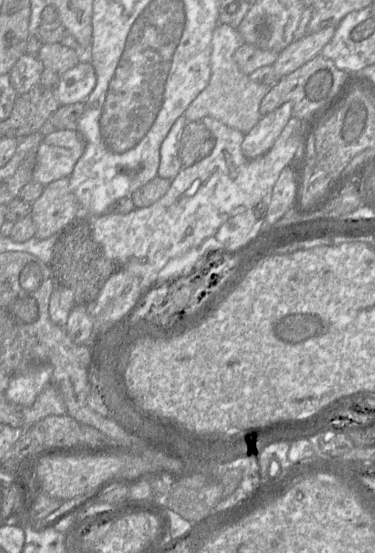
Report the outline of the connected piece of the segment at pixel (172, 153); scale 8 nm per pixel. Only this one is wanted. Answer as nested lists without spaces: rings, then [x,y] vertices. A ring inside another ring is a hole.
[[[180,116],[171,127],[160,147],[158,176],[173,180],[183,168],[178,155],[178,136],[188,120]]]

